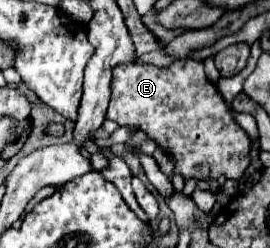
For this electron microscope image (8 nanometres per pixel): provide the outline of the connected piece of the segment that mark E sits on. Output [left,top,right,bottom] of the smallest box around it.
[106,65,252,181]

